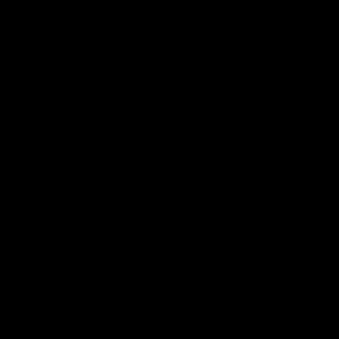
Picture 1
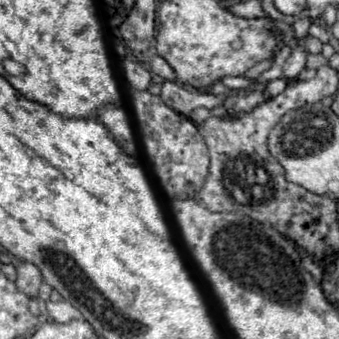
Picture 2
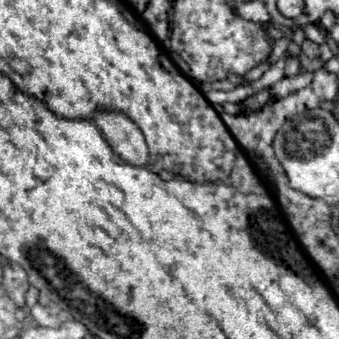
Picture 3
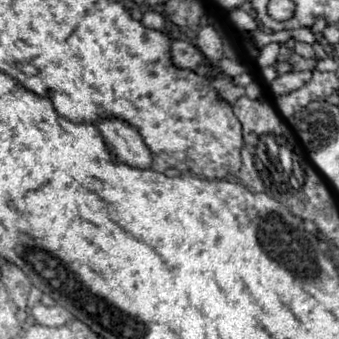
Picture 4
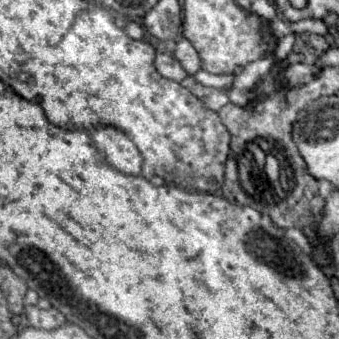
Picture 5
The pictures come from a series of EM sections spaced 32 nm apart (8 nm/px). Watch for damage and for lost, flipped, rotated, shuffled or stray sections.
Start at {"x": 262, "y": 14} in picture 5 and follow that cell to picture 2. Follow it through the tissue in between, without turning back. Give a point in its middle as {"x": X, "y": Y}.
{"x": 250, "y": 9}

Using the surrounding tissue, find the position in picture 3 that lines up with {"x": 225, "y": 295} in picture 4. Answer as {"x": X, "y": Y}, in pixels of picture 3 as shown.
{"x": 228, "y": 291}

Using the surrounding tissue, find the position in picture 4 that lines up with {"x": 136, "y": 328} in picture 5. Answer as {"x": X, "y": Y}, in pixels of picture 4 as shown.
{"x": 143, "y": 324}

